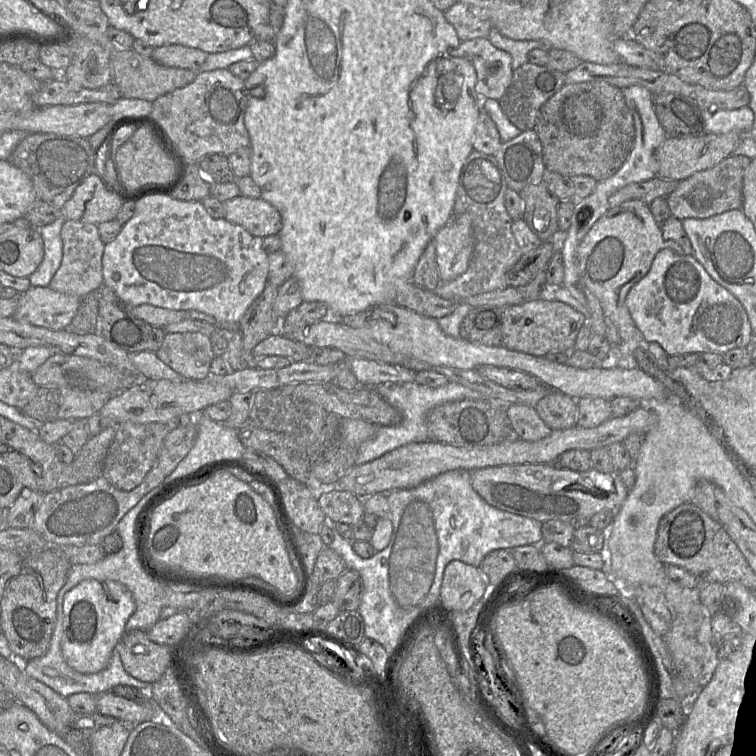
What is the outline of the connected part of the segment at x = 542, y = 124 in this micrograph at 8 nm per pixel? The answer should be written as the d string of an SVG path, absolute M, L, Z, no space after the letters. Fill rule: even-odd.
M606 82L565 84L542 106L534 130L541 142L543 163L548 172L567 177L586 175L597 182L611 177L619 170L630 155L635 141L633 116L623 92Z

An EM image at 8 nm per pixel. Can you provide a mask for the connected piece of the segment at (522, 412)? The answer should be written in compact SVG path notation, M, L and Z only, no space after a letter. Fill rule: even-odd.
M510 404L506 413L511 426L519 439L538 441L552 432L552 429L541 419L534 407L525 404Z

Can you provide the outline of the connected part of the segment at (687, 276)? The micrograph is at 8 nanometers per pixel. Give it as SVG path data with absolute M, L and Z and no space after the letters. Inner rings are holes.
M662 249L654 257L648 273L628 292L626 306L645 342L657 342L668 356L676 354L725 354L734 348L750 348L754 343L752 327L741 302L719 285L692 255L680 256Z

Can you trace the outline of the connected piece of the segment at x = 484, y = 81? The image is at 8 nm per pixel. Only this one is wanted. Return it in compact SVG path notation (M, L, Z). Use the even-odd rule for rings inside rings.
M488 37L461 41L458 48L452 50L450 55L465 58L473 64L477 75L475 90L483 99L499 100L504 95L512 80L512 57L508 52L492 45Z

